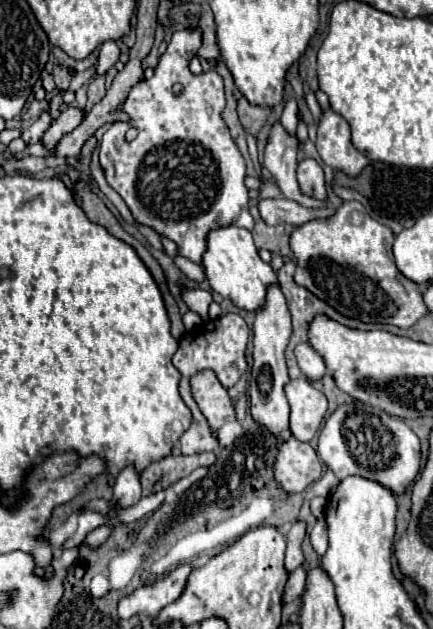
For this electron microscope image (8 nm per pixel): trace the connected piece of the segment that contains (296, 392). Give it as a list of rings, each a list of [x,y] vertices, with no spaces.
[[[303,377],[285,385],[285,393],[291,405],[291,433],[299,441],[311,441],[327,411],[327,399],[321,391],[309,385]]]

